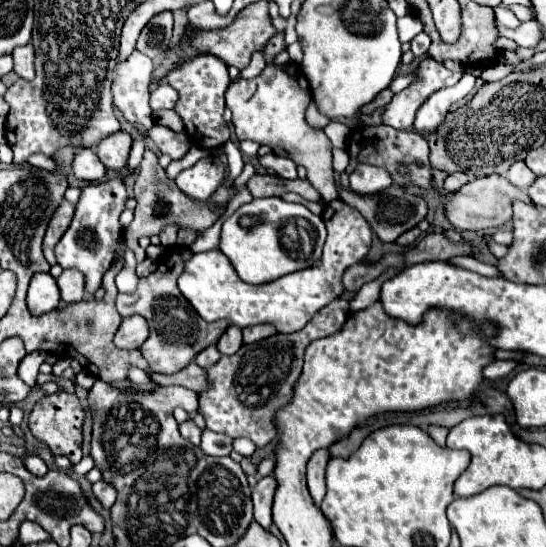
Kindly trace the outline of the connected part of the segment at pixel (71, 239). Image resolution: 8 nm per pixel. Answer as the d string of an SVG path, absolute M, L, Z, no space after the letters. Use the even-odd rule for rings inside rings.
M110 179L104 183L90 183L82 189L80 201L74 211L74 219L62 239L56 245L56 259L60 267L74 267L82 271L86 279L86 291L92 295L100 289L102 275L114 261L114 247L122 235L120 227L120 213L124 211L126 201L126 187L122 179Z

